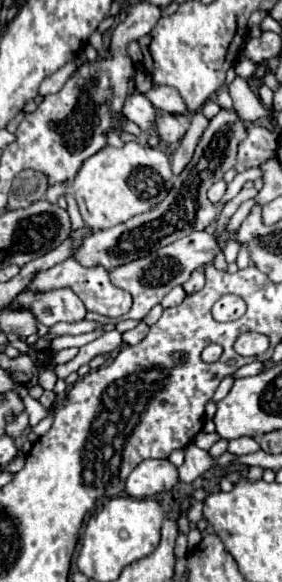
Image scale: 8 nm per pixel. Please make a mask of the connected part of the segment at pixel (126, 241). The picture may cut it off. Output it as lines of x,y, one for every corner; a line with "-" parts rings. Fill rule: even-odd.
221,109
207,125
203,131
195,155
189,161
189,165
183,169
179,177
175,177
173,189
169,191
169,197
157,209
151,209
149,213
143,213
141,217
131,217
129,221
115,225
113,229
105,229
101,233
91,233
83,237
79,249
71,255
77,263
83,267
97,267
101,265
103,269
111,271
115,267
121,267
133,259
145,257
151,251
157,251
165,245
171,245
173,241
197,231
205,229
215,217
217,217
217,207
211,205
207,199
207,189
223,177
225,171
235,167
237,161
237,149
239,143
247,139
247,123
239,117
239,113
231,109

